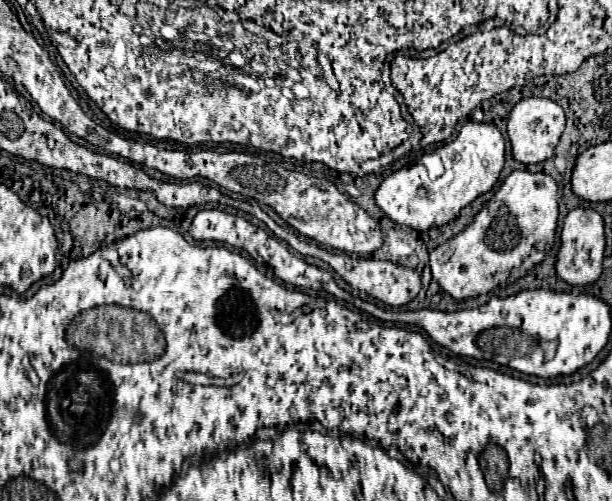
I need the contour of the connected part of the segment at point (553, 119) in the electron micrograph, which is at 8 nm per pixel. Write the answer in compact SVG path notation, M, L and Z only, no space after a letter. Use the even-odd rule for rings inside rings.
M536 96L522 98L512 108L508 118L508 136L510 136L514 158L522 164L538 164L552 158L554 148L564 132L564 126L566 126L566 116L556 102L548 98L536 98Z

